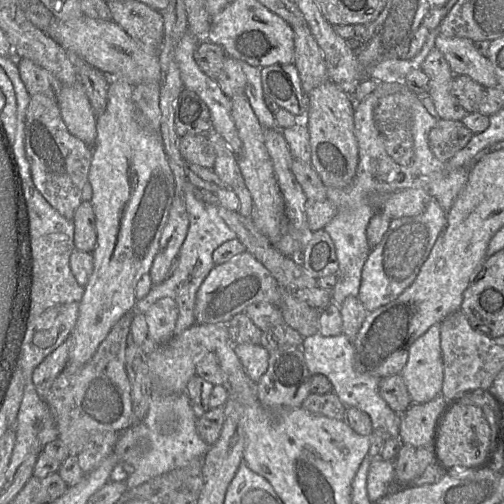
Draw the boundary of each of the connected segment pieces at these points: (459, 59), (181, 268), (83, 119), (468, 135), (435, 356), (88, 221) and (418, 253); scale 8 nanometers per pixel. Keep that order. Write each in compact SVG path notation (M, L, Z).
M438 34L435 47L444 55L455 76L467 75L484 88L498 86L490 60L476 50L472 40Z
M191 183L185 184L185 202L189 215L189 227L177 256L179 260L178 267L161 284L153 285L150 292L143 299L137 300L133 310L134 313L144 314L158 300L165 297L174 299L178 306L175 335L182 333L196 323L194 315L196 294L209 272L215 266L212 258L214 250L224 242L237 237L236 233L220 217L218 206L197 199L194 194L194 187Z
M80 81L62 85L57 103L68 131L93 148L96 141L97 116Z
M439 119L429 133L428 144L433 155L446 163L466 147L473 135L461 121Z
M439 324L430 326L412 343L400 375L412 403L426 403L441 395L443 363Z
M81 201L72 220L75 249L92 253L97 242L97 232L91 201Z
M431 197L421 214L390 221L388 230L380 243L370 250L361 271L358 298L367 313L393 301L412 284L445 226L446 214Z

